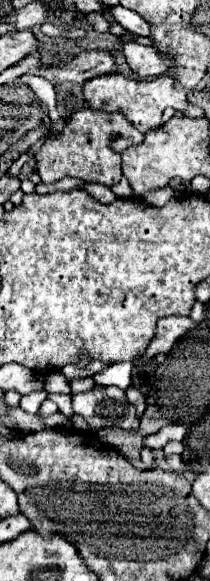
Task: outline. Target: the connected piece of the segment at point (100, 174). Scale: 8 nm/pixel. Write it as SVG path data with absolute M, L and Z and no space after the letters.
M92 108L76 110L60 134L54 134L44 140L38 154L34 154L44 184L62 180L64 176L74 176L84 182L98 182L112 186L122 178L122 152L144 140L144 134L138 132L122 112L100 112Z

